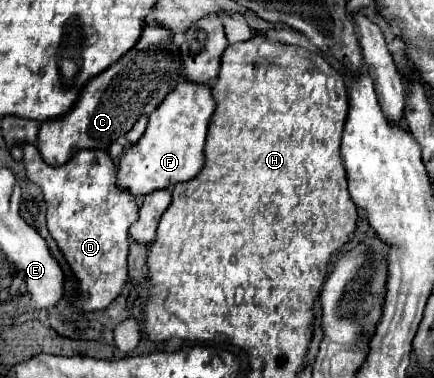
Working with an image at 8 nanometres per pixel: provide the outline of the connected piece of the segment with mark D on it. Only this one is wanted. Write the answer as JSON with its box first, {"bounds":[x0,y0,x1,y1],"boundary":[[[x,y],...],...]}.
{"bounds":[22,143,138,311],"boundary":[[[24,143],[22,151],[28,179],[44,193],[48,231],[80,281],[80,291],[90,295],[80,297],[76,305],[82,311],[106,309],[128,281],[128,227],[138,219],[136,197],[128,195],[122,187],[116,187],[116,165],[102,149],[78,151],[60,167],[44,163],[38,147],[32,143]]]}

